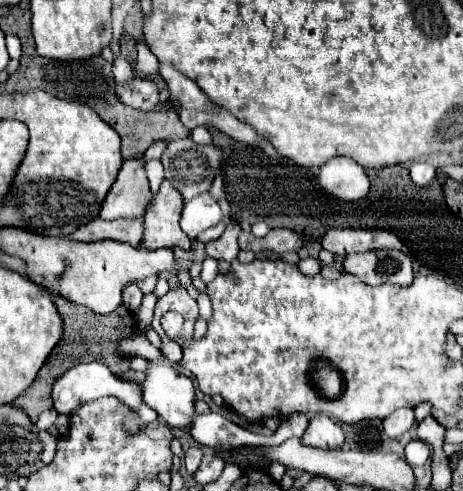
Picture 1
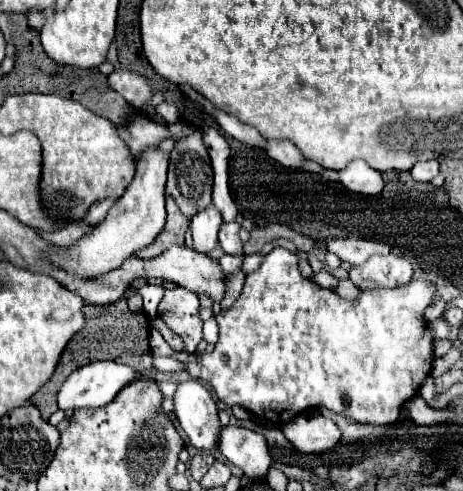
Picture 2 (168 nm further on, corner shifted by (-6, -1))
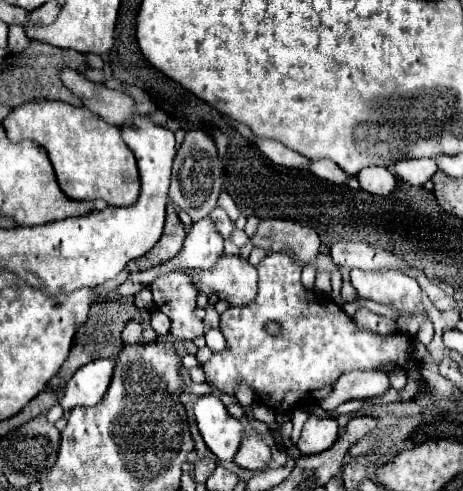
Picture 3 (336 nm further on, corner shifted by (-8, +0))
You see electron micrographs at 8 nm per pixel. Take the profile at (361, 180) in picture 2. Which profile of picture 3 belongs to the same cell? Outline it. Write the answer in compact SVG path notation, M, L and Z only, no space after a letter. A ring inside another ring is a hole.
M368 166L356 174L362 188L376 196L390 196L396 190L396 176L386 166Z

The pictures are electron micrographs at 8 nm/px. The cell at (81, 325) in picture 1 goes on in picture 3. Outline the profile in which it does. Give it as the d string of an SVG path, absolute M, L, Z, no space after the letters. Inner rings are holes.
M126 296L124 300L98 300L90 306L90 312L88 312L88 320L82 324L82 328L78 328L76 336L74 336L74 344L72 344L72 350L70 350L70 356L68 360L62 364L62 368L58 370L58 374L54 376L54 380L48 384L52 390L62 390L64 384L68 382L68 378L84 364L96 360L96 358L114 358L120 348L122 348L122 340L120 340L120 334L124 330L124 326L130 322L130 320L136 320L142 324L144 328L144 342L154 342L158 338L158 334L154 332L154 328L150 326L150 312L148 310L140 310L134 306L134 296Z

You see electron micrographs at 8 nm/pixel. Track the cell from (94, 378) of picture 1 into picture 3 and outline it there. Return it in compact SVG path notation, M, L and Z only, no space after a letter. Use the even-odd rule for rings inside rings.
M112 360L88 362L80 370L76 370L76 374L68 380L60 406L64 410L72 410L76 406L96 406L102 400L104 392L108 390L112 372L114 372Z

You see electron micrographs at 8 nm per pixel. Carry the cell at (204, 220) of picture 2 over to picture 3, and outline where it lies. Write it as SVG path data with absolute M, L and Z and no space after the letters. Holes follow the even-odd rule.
M204 218L196 226L192 226L178 256L172 258L170 262L156 266L154 272L156 276L160 276L160 274L176 272L180 268L208 270L208 268L214 268L216 260L222 254L224 254L224 238L220 236L220 232L216 232L216 226L212 224L212 220Z

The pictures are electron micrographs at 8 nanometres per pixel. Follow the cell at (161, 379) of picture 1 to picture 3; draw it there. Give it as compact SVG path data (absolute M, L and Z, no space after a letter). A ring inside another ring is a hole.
M208 394L194 402L194 416L206 446L220 462L232 462L246 432L240 420L228 414L220 396Z

